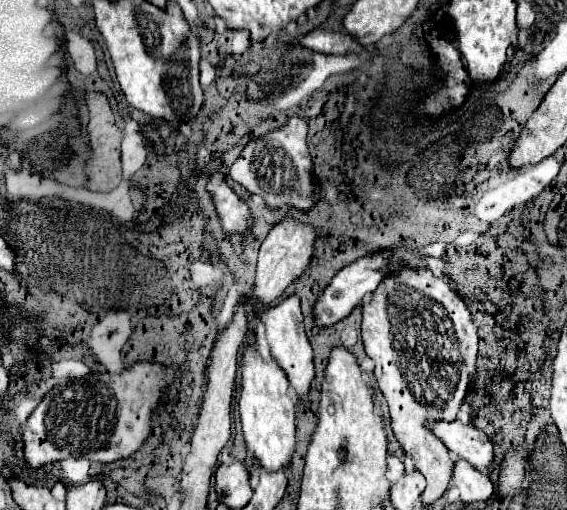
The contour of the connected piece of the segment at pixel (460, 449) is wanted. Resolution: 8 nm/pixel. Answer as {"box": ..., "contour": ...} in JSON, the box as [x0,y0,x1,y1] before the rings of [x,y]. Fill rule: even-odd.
{"box":[427,421,495,473],"contour":[[[427,421],[427,427],[435,431],[435,435],[451,449],[451,453],[459,455],[475,469],[487,473],[493,467],[495,459],[493,443],[483,431],[471,425],[463,425],[461,421],[451,421],[451,423]]]}

